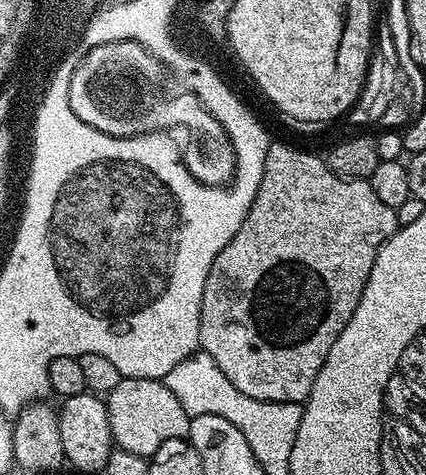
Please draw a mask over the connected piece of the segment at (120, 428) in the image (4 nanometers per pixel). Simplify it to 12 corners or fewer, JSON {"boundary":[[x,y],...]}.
{"boundary":[[122,377],[107,394],[116,448],[152,458],[189,436],[164,380]]}

